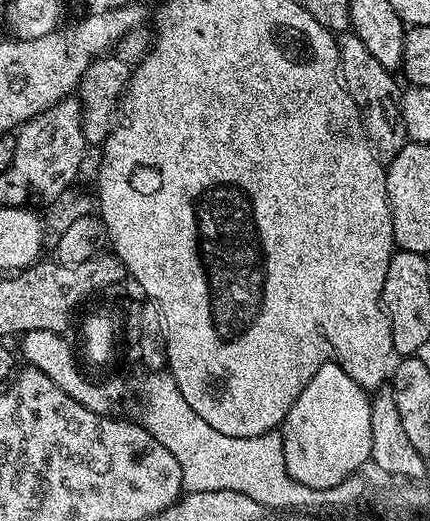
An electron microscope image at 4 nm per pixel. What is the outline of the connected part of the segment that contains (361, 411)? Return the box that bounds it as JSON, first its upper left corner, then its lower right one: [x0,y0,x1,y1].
[280,364,372,492]

